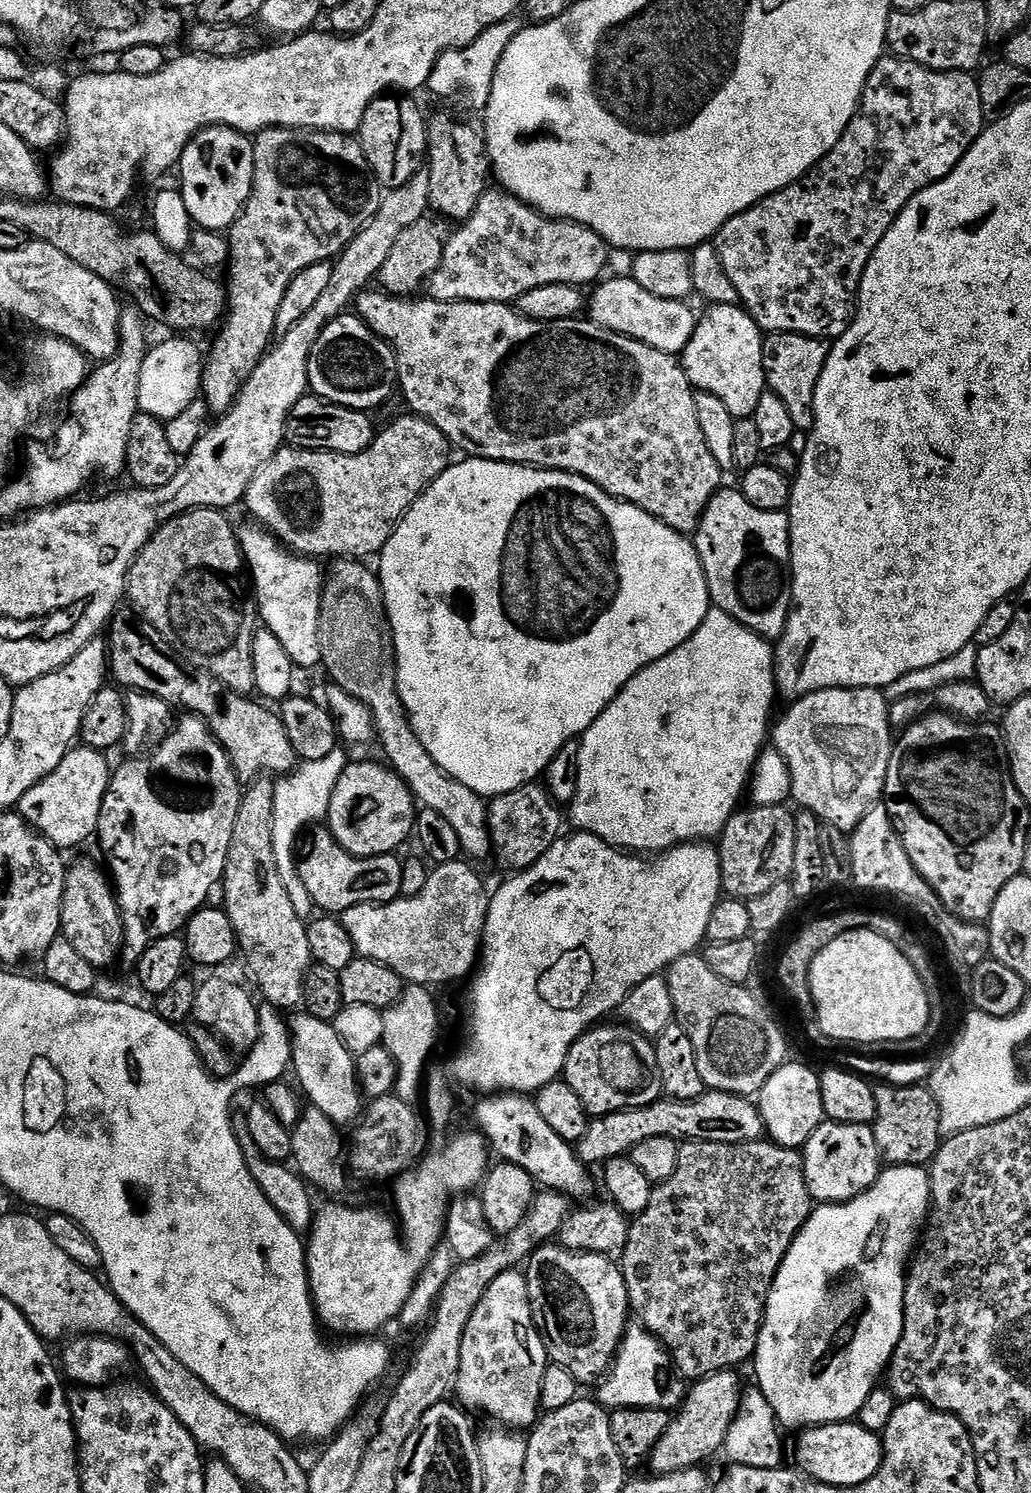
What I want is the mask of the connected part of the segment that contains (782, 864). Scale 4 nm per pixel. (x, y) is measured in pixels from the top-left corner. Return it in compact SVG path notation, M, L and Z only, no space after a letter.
M784 804L774 806L748 806L748 809L733 812L726 822L723 832L718 837L720 853L720 886L731 899L749 901L758 898L758 894L766 894L770 886L778 886L778 882L788 880L794 870L794 822L793 809Z

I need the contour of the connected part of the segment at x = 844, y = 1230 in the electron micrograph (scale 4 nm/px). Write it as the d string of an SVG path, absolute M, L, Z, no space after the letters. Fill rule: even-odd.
M898 1164L885 1167L871 1182L873 1182L872 1185L869 1183L861 1195L852 1200L844 1203L821 1203L818 1207L820 1209L805 1224L803 1221L799 1225L797 1234L792 1239L790 1250L772 1283L754 1357L757 1380L755 1383L760 1392L766 1394L766 1402L774 1406L776 1419L785 1429L803 1430L818 1424L839 1424L859 1417L862 1402L866 1402L866 1398L870 1398L870 1394L881 1383L882 1377L887 1373L888 1364L892 1361L894 1350L902 1338L904 1292L910 1287L908 1269L918 1247L918 1241L928 1223L928 1214L932 1206L930 1178L923 1167L915 1164Z

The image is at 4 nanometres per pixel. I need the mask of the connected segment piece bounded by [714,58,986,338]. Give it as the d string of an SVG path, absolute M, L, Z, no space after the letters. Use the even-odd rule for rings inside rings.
M881 58L868 76L856 117L848 123L834 150L827 152L798 183L791 184L789 188L784 188L773 196L767 196L762 202L730 218L730 222L722 226L722 230L714 237L718 258L722 258L722 266L726 266L726 274L730 274L730 282L734 282L734 290L738 290L740 304L744 311L751 314L761 330L765 333L800 332L804 336L835 338L848 329L856 310L856 295L860 292L862 274L878 242L882 242L886 230L890 230L898 214L917 194L950 175L958 166L958 162L962 162L962 158L970 150L973 142L984 132L986 121L982 110L982 98L978 94L979 85L979 79L970 72L935 72L909 60Z

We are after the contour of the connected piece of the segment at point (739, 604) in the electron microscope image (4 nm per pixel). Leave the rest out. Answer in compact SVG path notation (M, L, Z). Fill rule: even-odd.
M721 487L710 498L700 518L694 543L713 605L754 632L783 632L788 607L792 605L792 551L787 511L758 510L758 506L742 498L739 487Z

